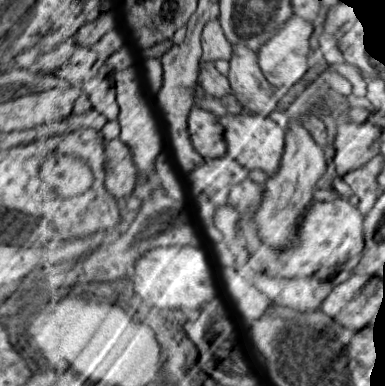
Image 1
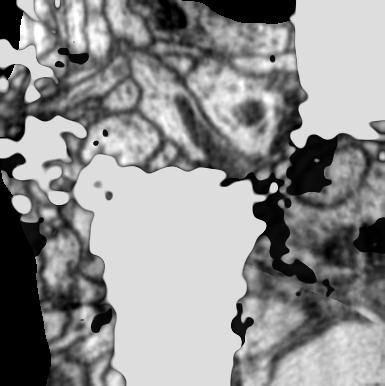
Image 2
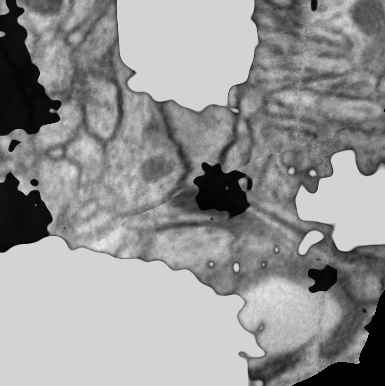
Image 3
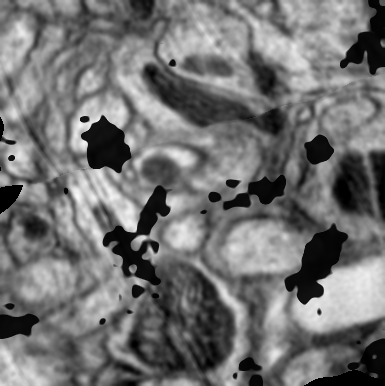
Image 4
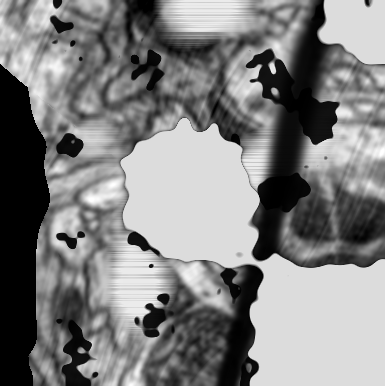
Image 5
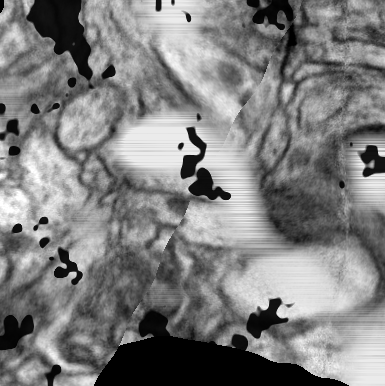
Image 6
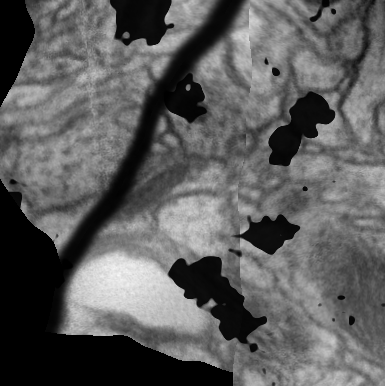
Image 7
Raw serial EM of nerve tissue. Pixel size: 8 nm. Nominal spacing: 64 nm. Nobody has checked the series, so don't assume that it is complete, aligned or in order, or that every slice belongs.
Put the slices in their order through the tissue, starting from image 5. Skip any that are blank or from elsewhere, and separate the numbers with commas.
5, 4, 2, 6, 1, 3, 7

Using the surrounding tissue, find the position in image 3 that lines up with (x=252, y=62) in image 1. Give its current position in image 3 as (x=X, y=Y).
(x=40, y=34)

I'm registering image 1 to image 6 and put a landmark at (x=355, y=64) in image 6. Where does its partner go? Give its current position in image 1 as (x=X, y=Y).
(x=39, y=123)

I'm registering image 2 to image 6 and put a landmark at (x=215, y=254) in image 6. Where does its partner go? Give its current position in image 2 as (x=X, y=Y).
(x=242, y=367)

